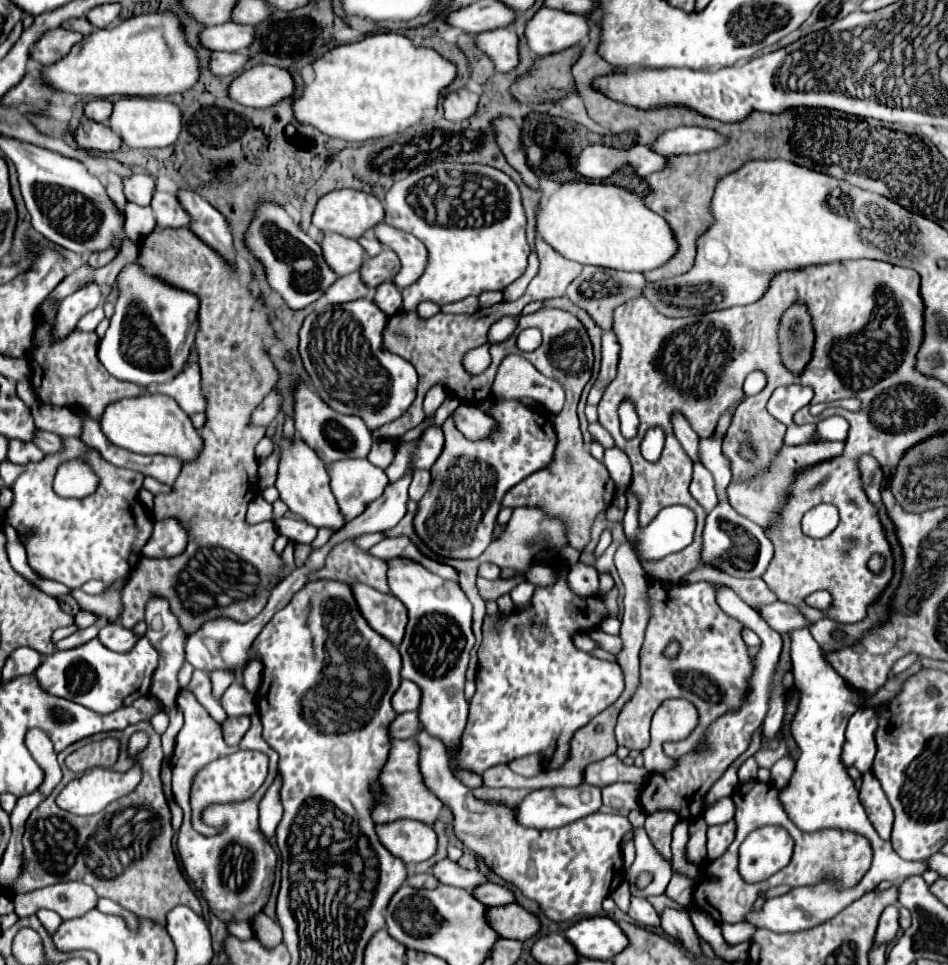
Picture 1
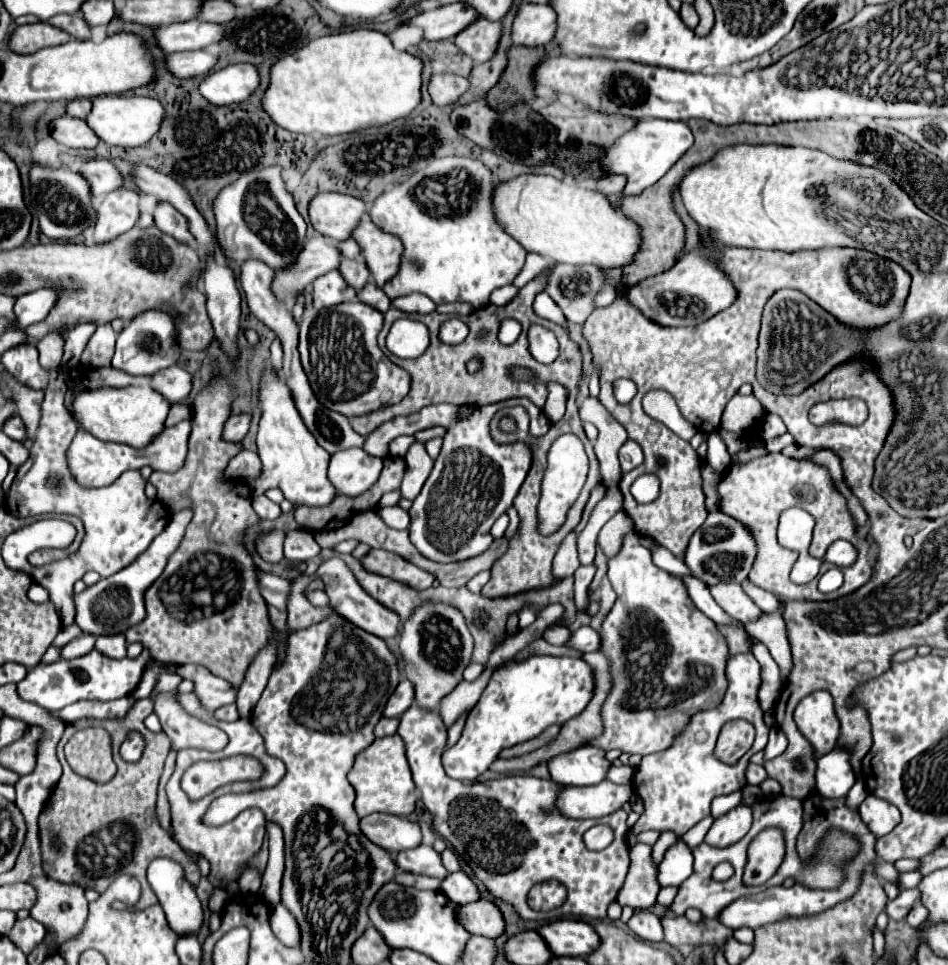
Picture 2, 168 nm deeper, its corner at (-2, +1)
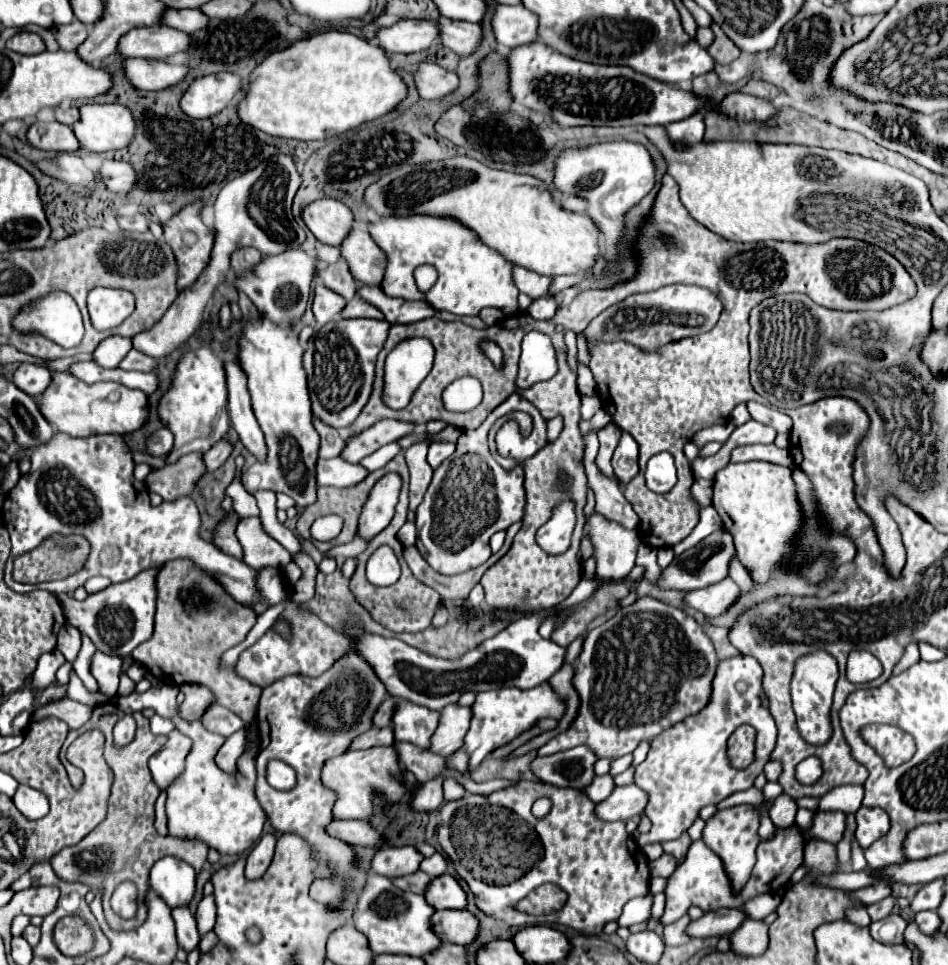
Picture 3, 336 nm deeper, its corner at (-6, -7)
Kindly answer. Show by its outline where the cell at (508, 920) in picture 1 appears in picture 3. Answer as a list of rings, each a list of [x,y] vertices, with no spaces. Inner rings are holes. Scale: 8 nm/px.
[[[436,910],[432,916],[432,924],[436,934],[444,938],[444,942],[452,944],[472,944],[478,938],[480,922],[468,910]]]

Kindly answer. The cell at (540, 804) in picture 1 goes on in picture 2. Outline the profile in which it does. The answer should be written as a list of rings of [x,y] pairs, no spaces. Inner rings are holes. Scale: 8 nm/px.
[[[606,780],[594,786],[566,786],[556,804],[568,818],[602,818],[620,810],[632,794],[632,784],[614,784]]]

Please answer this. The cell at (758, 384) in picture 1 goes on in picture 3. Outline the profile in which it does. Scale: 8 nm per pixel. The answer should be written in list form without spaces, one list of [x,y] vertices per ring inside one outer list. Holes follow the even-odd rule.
[[[738,404],[738,406],[734,408],[734,412],[732,412],[730,420],[732,420],[732,424],[734,424],[734,426],[740,426],[740,424],[748,422],[748,420],[750,420],[750,414],[748,414],[746,404]]]

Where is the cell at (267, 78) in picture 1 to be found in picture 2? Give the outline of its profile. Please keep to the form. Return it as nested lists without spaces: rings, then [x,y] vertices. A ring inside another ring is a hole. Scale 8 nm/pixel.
[[[232,64],[222,70],[208,74],[198,90],[214,106],[226,106],[246,100],[260,84],[256,66],[252,64]]]

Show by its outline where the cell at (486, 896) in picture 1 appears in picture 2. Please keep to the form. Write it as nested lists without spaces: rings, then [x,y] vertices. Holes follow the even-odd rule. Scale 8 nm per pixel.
[[[464,872],[448,874],[448,878],[444,878],[440,882],[440,890],[444,894],[448,894],[448,898],[452,898],[452,902],[458,902],[458,904],[476,902],[480,898],[476,884]]]

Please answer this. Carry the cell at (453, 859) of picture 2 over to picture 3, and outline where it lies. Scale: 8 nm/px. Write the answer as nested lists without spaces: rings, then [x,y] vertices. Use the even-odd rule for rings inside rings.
[[[434,854],[434,856],[430,856],[430,858],[424,858],[424,862],[420,864],[420,870],[422,872],[426,872],[430,878],[438,878],[440,874],[444,874],[446,872],[446,858],[442,856],[442,854]]]

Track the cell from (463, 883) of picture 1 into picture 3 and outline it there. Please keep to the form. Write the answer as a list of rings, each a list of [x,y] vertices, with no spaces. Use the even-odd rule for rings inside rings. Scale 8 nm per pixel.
[[[414,846],[382,848],[372,858],[372,872],[384,874],[386,878],[394,880],[394,878],[418,872],[422,860],[424,856]]]

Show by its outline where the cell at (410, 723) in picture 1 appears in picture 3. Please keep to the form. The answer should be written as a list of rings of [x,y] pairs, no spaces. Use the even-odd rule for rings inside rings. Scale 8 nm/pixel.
[[[372,728],[368,734],[362,734],[352,742],[352,750],[372,748],[372,746],[392,746],[394,744],[394,730],[392,728]]]

